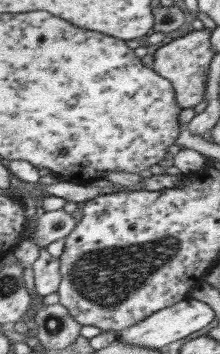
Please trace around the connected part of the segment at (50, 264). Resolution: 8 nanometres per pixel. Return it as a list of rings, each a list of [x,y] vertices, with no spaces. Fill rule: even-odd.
[[[46,247],[38,248],[38,257],[30,265],[33,273],[33,285],[39,297],[55,293],[60,282],[58,259],[47,254]]]

